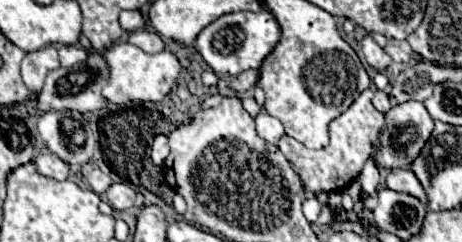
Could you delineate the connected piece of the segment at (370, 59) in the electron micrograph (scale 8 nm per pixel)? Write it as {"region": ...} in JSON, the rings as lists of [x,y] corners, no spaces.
{"region":[[[365,35],[365,39],[363,39],[363,55],[365,55],[365,61],[373,67],[373,69],[377,69],[377,71],[385,71],[389,65],[391,65],[391,57],[369,37],[369,35]]]}

